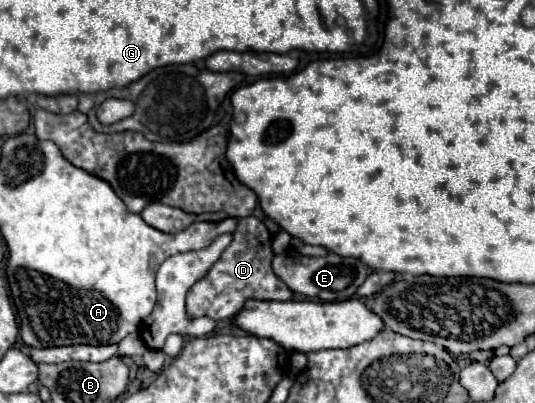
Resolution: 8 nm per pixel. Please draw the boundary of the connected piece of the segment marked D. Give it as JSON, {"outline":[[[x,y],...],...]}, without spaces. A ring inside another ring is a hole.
{"outline":[[[246,216],[238,220],[238,226],[234,230],[232,244],[224,250],[220,260],[208,270],[206,276],[196,280],[196,284],[190,288],[186,296],[186,308],[190,318],[208,316],[212,320],[226,320],[234,316],[244,300],[290,300],[292,292],[288,286],[276,278],[276,274],[270,268],[272,262],[272,236],[266,230],[266,226],[256,216]]]}

